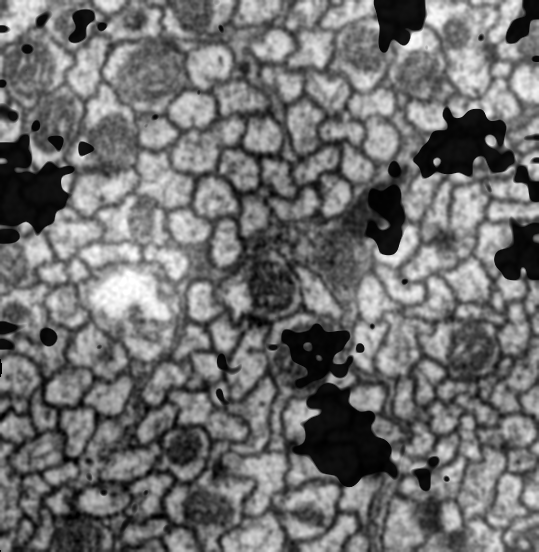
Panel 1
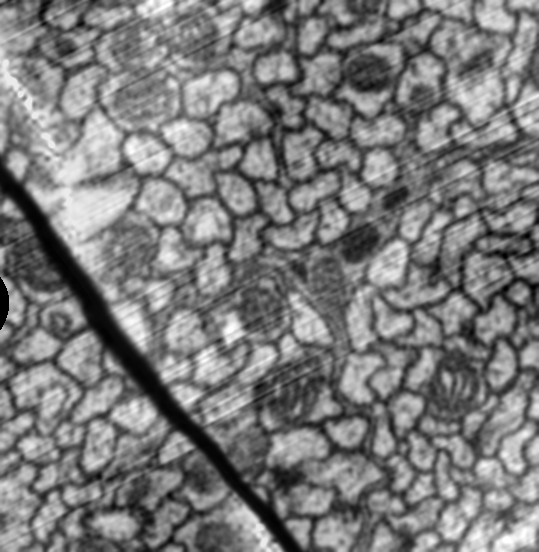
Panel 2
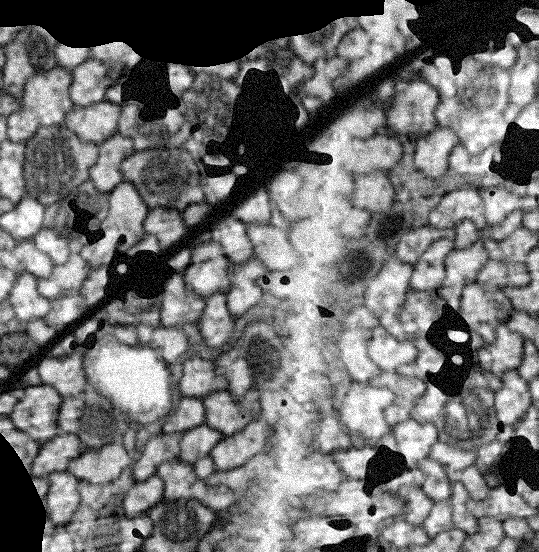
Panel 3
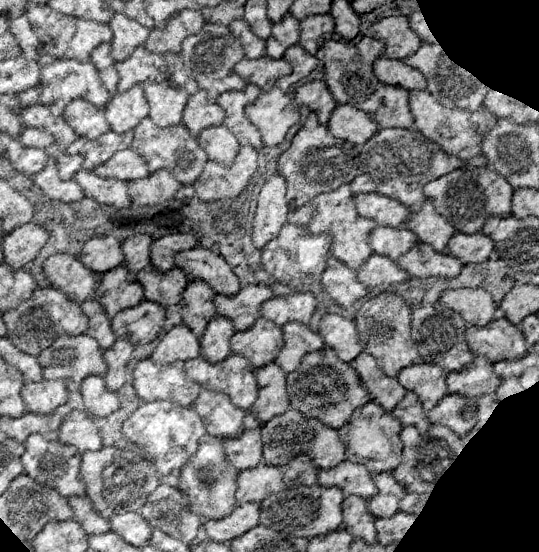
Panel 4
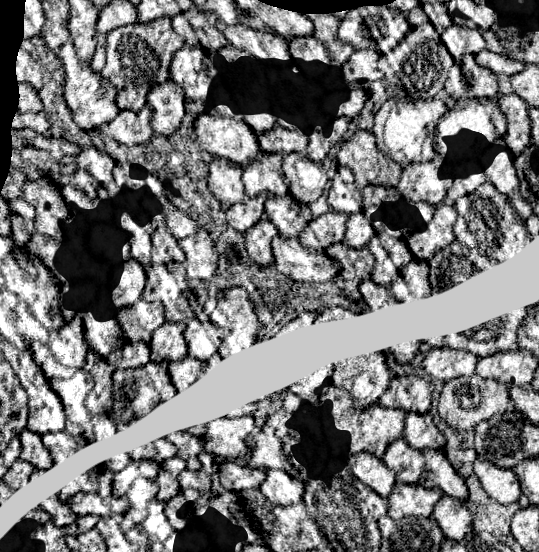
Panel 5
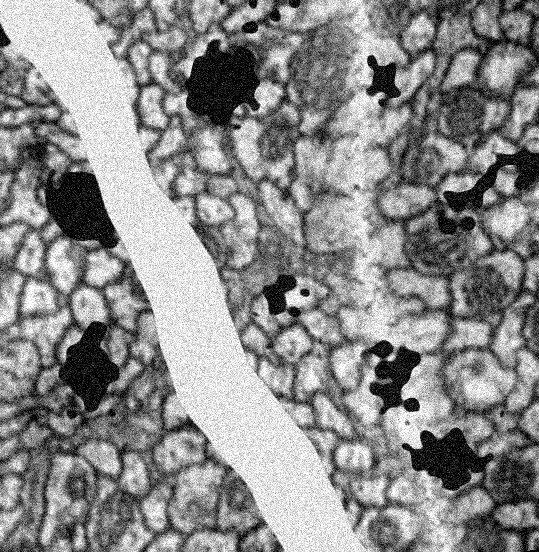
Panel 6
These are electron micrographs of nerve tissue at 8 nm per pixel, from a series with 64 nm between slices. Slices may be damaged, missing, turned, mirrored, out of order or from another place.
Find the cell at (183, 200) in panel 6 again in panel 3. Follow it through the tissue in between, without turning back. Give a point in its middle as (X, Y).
(431, 365)

